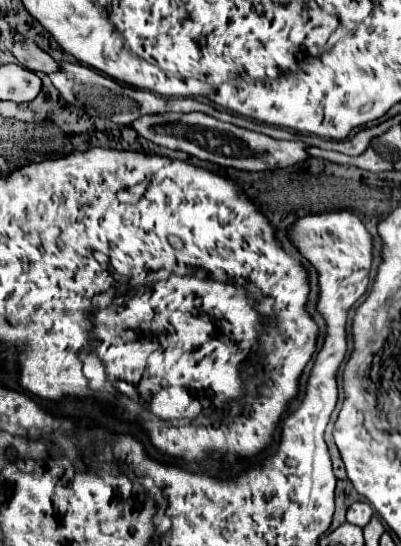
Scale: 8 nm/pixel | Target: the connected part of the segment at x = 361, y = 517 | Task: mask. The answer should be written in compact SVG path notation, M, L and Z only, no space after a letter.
M355 502L349 510L347 510L347 522L357 524L357 526L367 526L369 520L373 518L373 508L367 502Z

